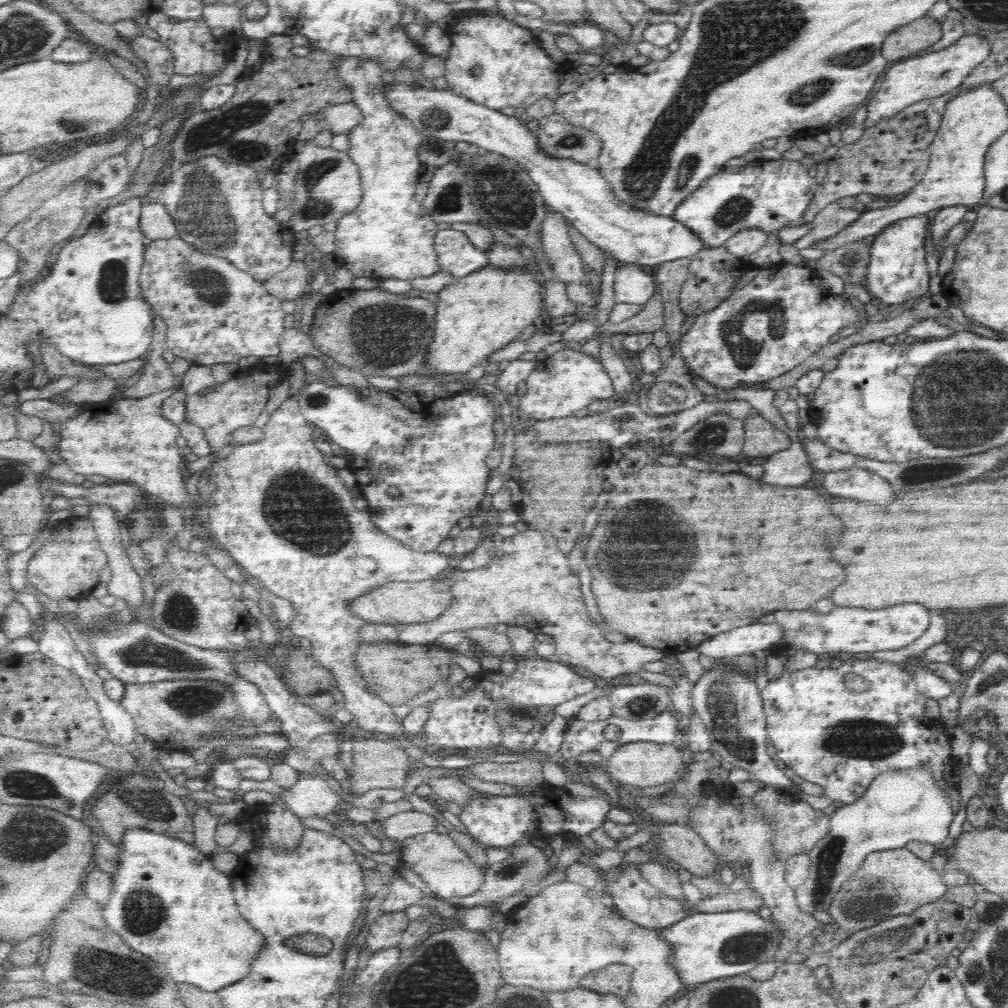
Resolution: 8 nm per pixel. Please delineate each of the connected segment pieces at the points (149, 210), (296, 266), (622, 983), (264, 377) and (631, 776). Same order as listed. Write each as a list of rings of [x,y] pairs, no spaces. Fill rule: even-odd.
[[[159,202],[144,203],[140,216],[140,230],[152,241],[178,236],[172,217],[165,206]]]
[[[302,258],[294,260],[286,270],[274,274],[269,280],[262,282],[268,292],[282,301],[295,300],[306,292],[308,277],[312,273],[307,268]]]
[[[609,964],[586,974],[580,980],[580,987],[626,998],[631,990],[632,973],[633,968],[627,964]]]
[[[279,362],[260,364],[239,373],[232,380],[218,384],[214,391],[202,394],[202,390],[211,389],[216,384],[212,371],[208,366],[189,365],[182,370],[184,374],[180,380],[180,388],[186,393],[186,422],[194,422],[204,429],[204,438],[209,442],[210,450],[222,450],[230,445],[234,430],[254,426],[267,403],[270,389],[287,378],[286,370],[287,366]]]
[[[630,742],[618,748],[614,755],[606,760],[604,769],[609,773],[614,783],[648,788],[648,786],[662,786],[672,782],[674,778],[684,776],[688,758],[678,750],[676,744],[656,744],[652,742]]]

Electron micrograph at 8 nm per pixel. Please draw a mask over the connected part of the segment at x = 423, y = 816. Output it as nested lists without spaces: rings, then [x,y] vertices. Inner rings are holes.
[[[412,809],[402,811],[382,821],[382,829],[386,837],[399,842],[405,838],[416,836],[417,834],[434,831],[438,826],[438,820],[430,813],[420,812]]]

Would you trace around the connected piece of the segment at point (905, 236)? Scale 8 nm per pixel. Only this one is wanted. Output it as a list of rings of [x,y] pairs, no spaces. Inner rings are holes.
[[[924,214],[910,216],[904,220],[898,220],[894,224],[884,228],[878,234],[870,246],[869,272],[864,282],[865,288],[872,294],[875,301],[880,301],[884,306],[894,306],[899,303],[906,303],[912,298],[928,296],[928,286],[930,286],[930,274],[927,268],[927,252],[924,246],[929,244],[929,226],[931,220]]]

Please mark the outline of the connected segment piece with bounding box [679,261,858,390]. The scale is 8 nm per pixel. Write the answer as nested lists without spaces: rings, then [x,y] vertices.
[[[781,261],[772,266],[760,268],[760,272],[756,274],[756,277],[751,282],[741,289],[736,289],[728,300],[724,300],[724,302],[718,304],[714,310],[710,310],[710,312],[706,312],[702,314],[702,316],[697,317],[685,335],[681,336],[679,348],[683,354],[685,365],[688,367],[692,376],[705,378],[707,382],[718,390],[742,388],[744,384],[764,384],[764,382],[768,382],[768,380],[772,380],[772,378],[782,376],[782,374],[786,374],[786,372],[804,362],[807,358],[816,354],[823,346],[832,342],[844,326],[854,326],[855,322],[858,322],[858,312],[854,309],[850,301],[840,299],[837,294],[830,292],[822,283],[823,281],[816,271],[808,267],[800,268],[800,266],[794,266]]]

